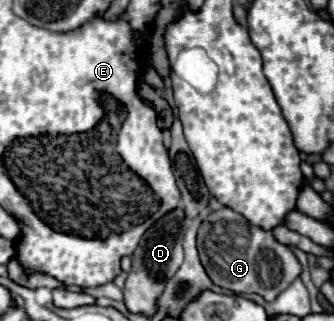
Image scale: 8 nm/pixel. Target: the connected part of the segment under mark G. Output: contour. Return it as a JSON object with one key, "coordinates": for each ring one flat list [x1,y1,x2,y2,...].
{"coordinates":[[231,208,215,210,201,222,197,230,197,250,213,284,233,294,259,294,267,302,273,302,301,274,301,264,289,246,277,242,273,232,249,224]]}

